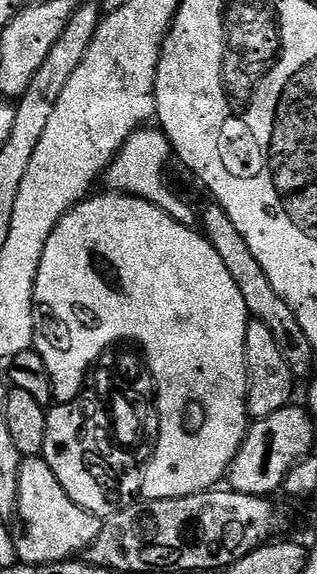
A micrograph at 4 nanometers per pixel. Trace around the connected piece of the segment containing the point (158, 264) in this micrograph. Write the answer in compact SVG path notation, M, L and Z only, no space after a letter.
M115 192L97 193L95 196L89 196L83 202L79 202L74 209L65 214L64 219L60 221L54 228L54 232L50 232L50 240L46 240L46 252L42 252L42 264L38 264L38 280L34 288L34 336L36 337L34 349L40 353L42 360L46 364L46 368L52 377L52 396L57 403L76 401L76 386L80 386L80 374L84 374L84 366L88 366L88 362L92 362L92 358L96 358L96 350L100 350L100 346L104 346L104 342L112 342L112 338L120 338L122 336L135 336L146 339L151 344L151 352L157 357L156 376L160 378L160 398L164 398L164 415L160 421L159 433L162 436L160 442L160 454L156 454L154 460L147 460L145 470L142 470L142 494L149 502L154 500L166 500L167 498L181 498L182 496L190 496L191 494L201 494L203 490L213 489L217 485L216 482L225 477L228 473L228 467L231 466L234 456L239 452L241 444L244 442L244 436L248 432L250 425L250 415L248 413L248 365L246 364L246 328L250 321L250 315L246 308L246 300L242 300L242 292L238 292L238 284L234 284L234 276L230 276L230 271L226 269L226 264L222 264L222 256L218 256L218 252L214 252L214 248L204 237L199 229L191 230L182 224L178 224L178 220L170 220L170 216L166 216L166 212L162 212L162 208L158 208L153 202L147 202L141 198L135 198L129 194L118 194Z

